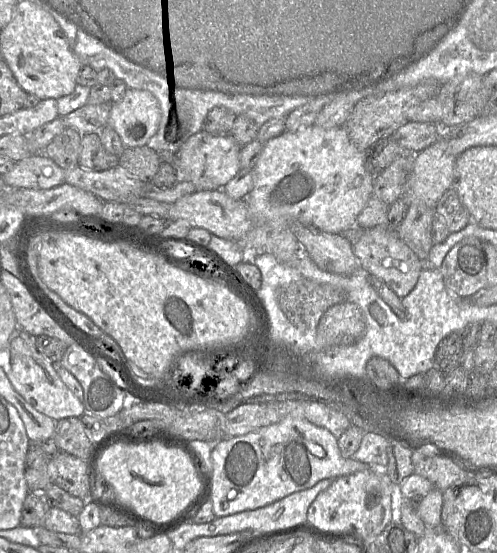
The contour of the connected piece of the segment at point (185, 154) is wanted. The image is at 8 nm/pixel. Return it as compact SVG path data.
M202 130L174 153L177 183L189 180L195 185L196 190L202 191L223 189L240 170L240 150L241 146L230 134L219 136Z

